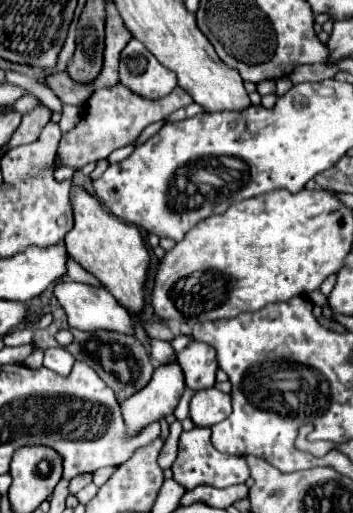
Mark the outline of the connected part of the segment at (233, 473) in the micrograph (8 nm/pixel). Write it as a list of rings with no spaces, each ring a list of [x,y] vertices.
[[[193,428],[191,432],[183,432],[179,436],[179,454],[171,466],[175,482],[179,482],[185,490],[193,490],[201,484],[213,488],[227,488],[233,484],[241,484],[249,478],[249,468],[243,456],[229,456],[213,448],[211,444],[211,430],[209,428]]]

